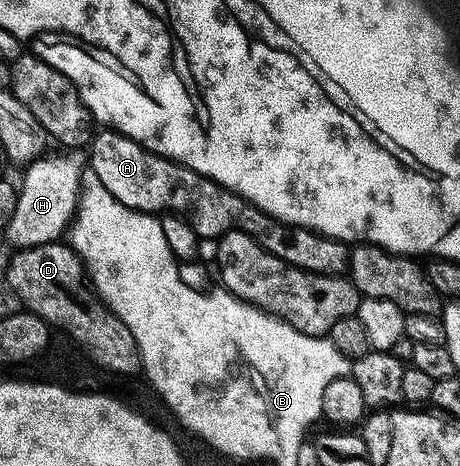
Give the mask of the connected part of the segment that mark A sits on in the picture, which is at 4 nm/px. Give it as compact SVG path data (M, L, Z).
M102 130L89 145L88 168L104 182L104 190L124 206L137 212L173 214L182 217L203 241L217 241L229 232L243 232L255 240L265 252L305 272L321 276L341 276L350 267L350 248L341 240L322 236L311 228L301 228L277 220L255 204L249 204L237 192L217 184L209 176L201 176L191 168L149 152L132 138L113 130Z

